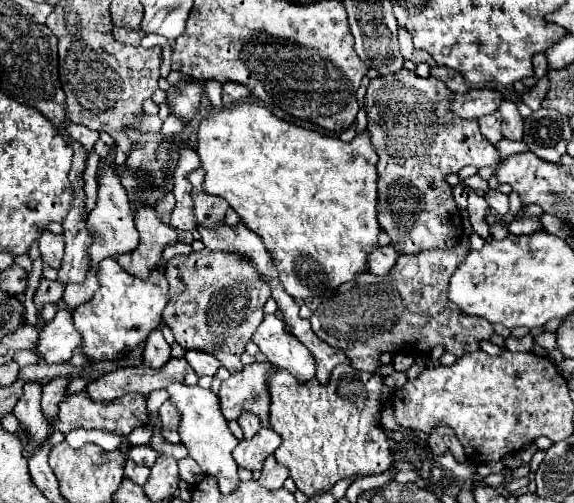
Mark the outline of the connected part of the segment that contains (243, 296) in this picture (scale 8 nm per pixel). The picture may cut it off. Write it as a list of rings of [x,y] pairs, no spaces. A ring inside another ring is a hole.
[[[207,248],[187,256],[173,256],[167,262],[165,276],[169,280],[169,304],[163,310],[163,322],[171,328],[175,342],[185,350],[213,354],[223,368],[237,374],[243,368],[241,354],[263,318],[269,286],[257,278],[249,262],[239,262],[237,254]]]

